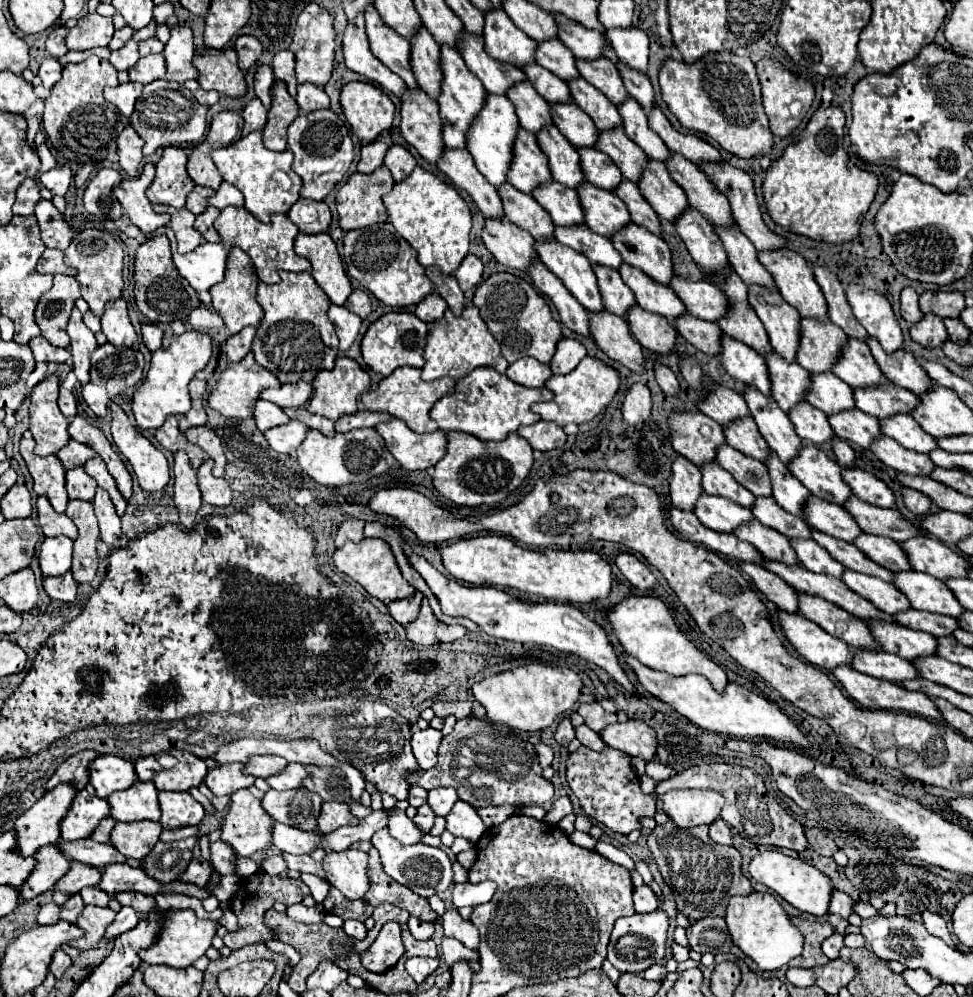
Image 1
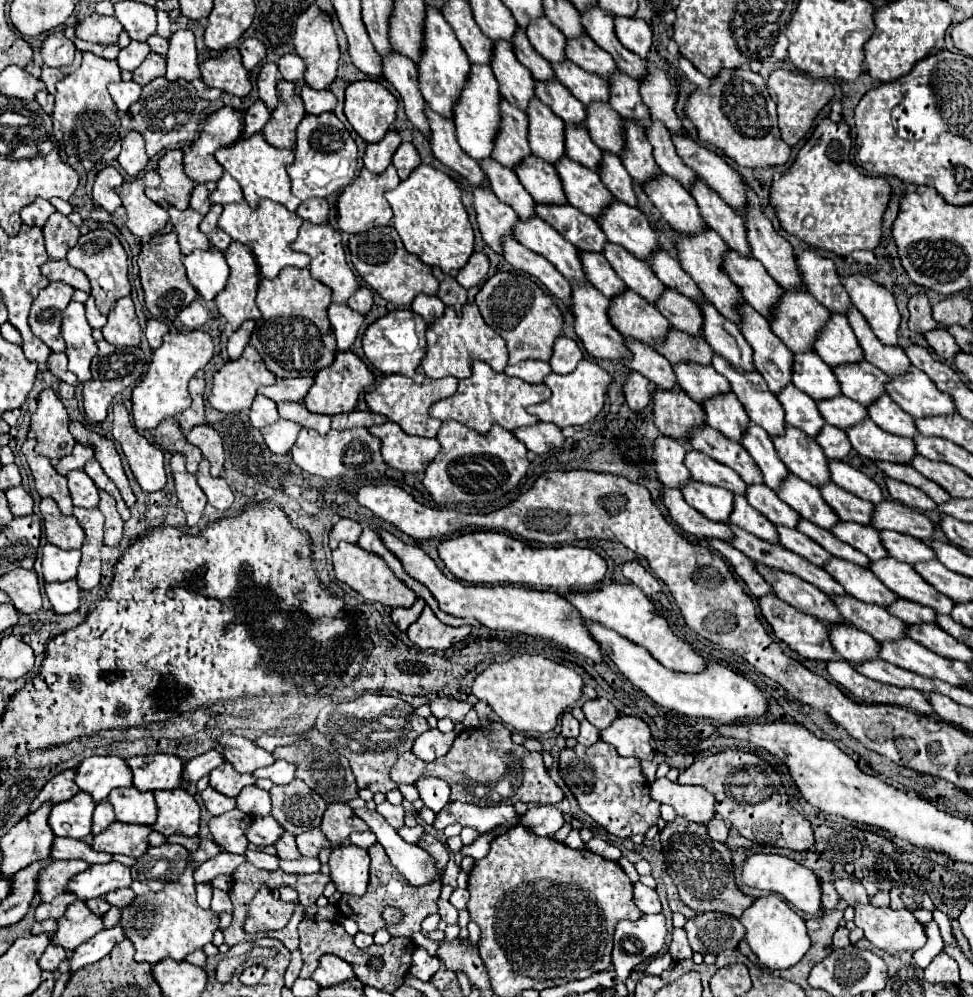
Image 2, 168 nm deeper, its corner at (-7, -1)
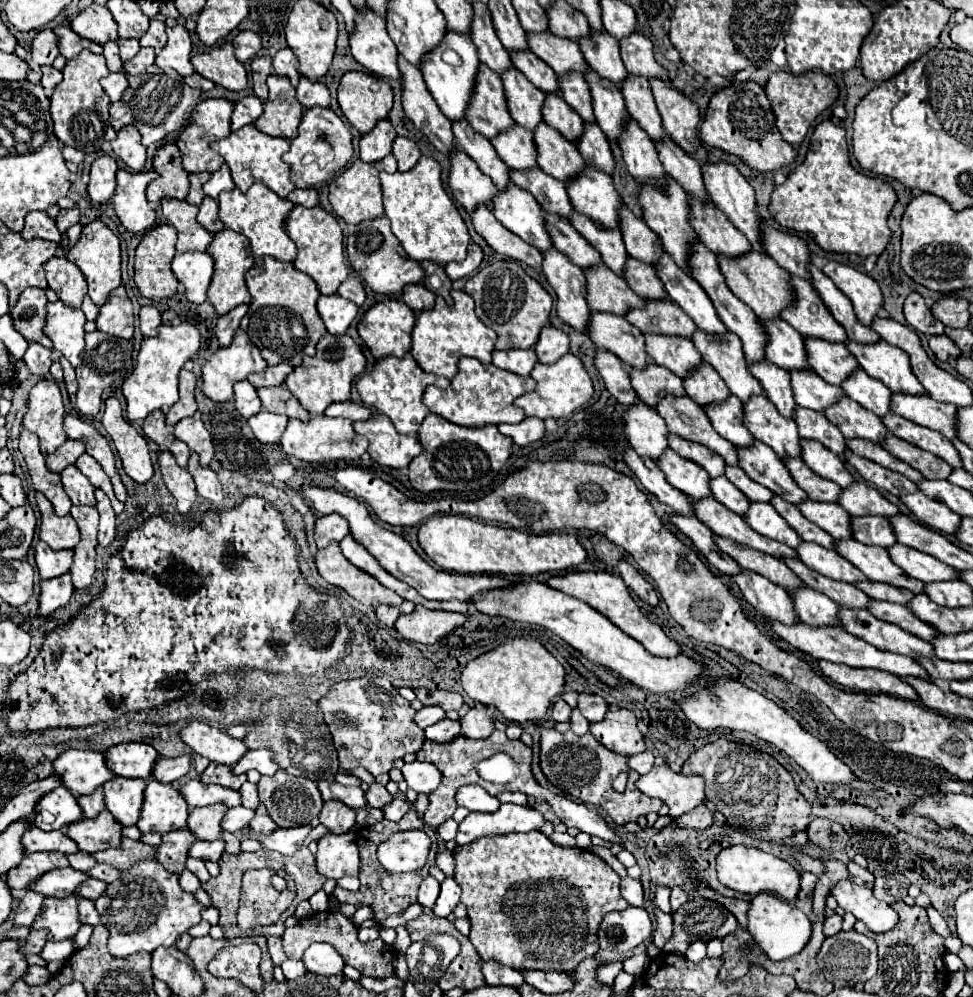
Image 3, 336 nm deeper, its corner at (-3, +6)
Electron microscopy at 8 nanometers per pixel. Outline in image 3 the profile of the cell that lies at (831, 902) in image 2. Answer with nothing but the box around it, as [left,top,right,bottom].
[801,871,817,897]

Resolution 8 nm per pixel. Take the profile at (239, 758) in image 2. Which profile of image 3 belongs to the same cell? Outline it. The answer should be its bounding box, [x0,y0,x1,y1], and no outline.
[179,721,247,765]

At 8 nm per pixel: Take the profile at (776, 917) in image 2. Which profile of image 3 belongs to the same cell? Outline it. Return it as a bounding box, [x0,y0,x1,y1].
[749,893,811,961]

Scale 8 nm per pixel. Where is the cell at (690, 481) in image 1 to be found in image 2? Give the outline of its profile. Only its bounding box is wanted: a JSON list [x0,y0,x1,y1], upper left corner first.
[655,436,691,490]

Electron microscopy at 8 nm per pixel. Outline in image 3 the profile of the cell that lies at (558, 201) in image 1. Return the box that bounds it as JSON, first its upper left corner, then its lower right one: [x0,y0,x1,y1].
[491,125,537,169]

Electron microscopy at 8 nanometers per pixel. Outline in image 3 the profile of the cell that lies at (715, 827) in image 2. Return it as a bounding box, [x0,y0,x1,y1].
[675,805,713,829]

